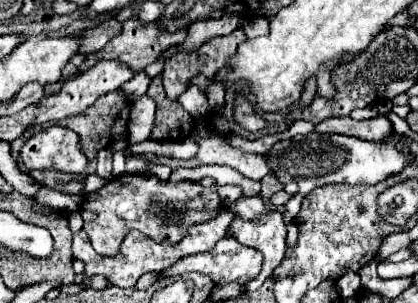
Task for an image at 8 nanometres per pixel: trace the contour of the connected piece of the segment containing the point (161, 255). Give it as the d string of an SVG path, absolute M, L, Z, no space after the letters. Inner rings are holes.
M81 230L73 236L73 257L81 259L85 263L85 275L87 277L91 277L95 273L101 273L109 279L111 285L117 285L117 287L135 287L137 279L143 273L147 273L147 271L165 271L165 269L171 267L171 263L177 263L175 251L171 251L171 245L161 245L161 243L145 237L141 231L127 231L119 255L101 257L91 247L91 241L85 235L85 231Z

